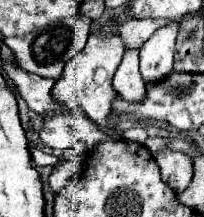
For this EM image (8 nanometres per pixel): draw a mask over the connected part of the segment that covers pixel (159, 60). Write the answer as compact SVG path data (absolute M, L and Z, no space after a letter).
M171 22L159 28L139 50L141 58L141 76L145 84L159 84L173 70L173 54L175 54L175 38L179 32L179 24Z

